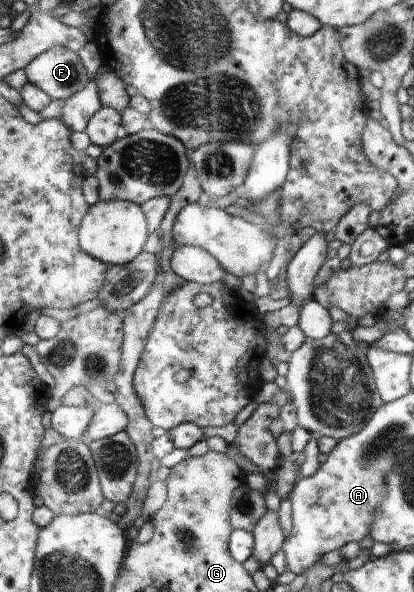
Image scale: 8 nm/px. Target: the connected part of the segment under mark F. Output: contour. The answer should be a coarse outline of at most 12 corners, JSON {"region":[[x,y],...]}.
{"region":[[51,47],[23,69],[64,101],[91,81],[79,53]]}

